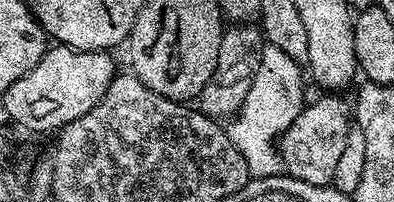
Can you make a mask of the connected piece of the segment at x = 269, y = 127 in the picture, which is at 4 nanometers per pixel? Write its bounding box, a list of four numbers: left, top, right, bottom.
[227,43,307,178]

